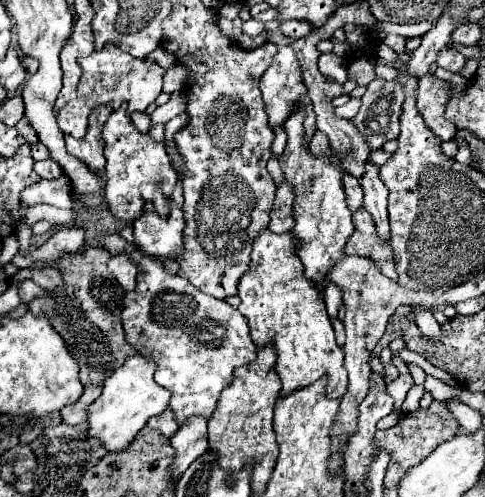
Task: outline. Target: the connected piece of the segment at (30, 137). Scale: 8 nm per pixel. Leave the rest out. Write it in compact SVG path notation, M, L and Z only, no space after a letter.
M26 117L24 119L20 119L18 121L18 125L16 125L16 129L18 129L18 133L28 141L28 143L38 143L38 135L30 129L30 123L26 121Z

